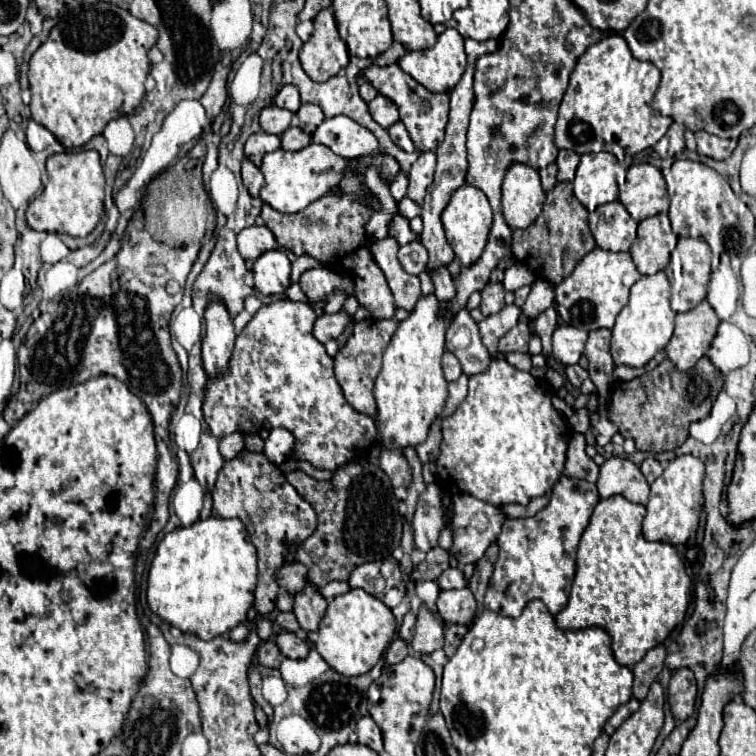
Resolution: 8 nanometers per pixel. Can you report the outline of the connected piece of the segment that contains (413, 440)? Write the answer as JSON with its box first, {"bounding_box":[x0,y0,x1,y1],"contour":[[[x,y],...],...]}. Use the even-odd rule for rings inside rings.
{"bounding_box":[374,295,448,449],"contour":[[[422,295],[414,311],[398,323],[398,329],[384,351],[384,365],[374,385],[378,405],[376,421],[386,449],[404,449],[422,443],[428,435],[428,427],[442,413],[448,397],[448,383],[440,365],[446,329],[448,325],[442,317],[440,301],[434,295]]]}

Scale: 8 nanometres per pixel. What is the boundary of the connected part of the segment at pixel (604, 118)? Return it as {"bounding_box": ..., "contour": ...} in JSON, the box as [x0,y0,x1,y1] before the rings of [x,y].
{"bounding_box":[556,35,672,161],"contour":[[[608,35],[598,43],[590,45],[586,53],[578,59],[576,69],[570,75],[568,91],[564,93],[564,99],[560,103],[558,121],[556,121],[556,147],[572,149],[578,155],[608,151],[614,153],[618,161],[624,160],[625,155],[634,155],[652,147],[666,135],[672,123],[672,119],[652,109],[652,99],[658,89],[658,83],[660,83],[658,67],[652,63],[638,61],[630,53],[630,47],[626,47],[626,39],[622,35]]]}

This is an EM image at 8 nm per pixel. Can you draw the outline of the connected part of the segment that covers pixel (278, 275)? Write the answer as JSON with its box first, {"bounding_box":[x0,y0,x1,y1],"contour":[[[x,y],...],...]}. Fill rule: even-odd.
{"bounding_box":[254,249,290,295],"contour":[[[272,249],[254,261],[254,289],[262,295],[282,295],[290,285],[290,259]]]}

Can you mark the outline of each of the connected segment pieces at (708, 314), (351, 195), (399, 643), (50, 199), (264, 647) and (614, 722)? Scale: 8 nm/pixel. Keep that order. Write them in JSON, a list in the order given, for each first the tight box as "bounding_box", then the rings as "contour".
[{"bounding_box":[666,301,720,371],"contour":[[[708,301],[676,315],[676,329],[666,345],[666,353],[678,371],[688,371],[710,349],[718,323],[720,319]]]},{"bounding_box":[262,155,400,319],"contour":[[[376,155],[376,157],[366,157],[364,161],[354,159],[354,167],[358,169],[358,175],[348,173],[342,181],[342,195],[334,195],[328,193],[322,199],[310,203],[306,209],[292,213],[292,215],[282,215],[278,211],[274,211],[270,205],[262,205],[262,221],[264,225],[274,233],[278,245],[286,247],[288,251],[292,251],[296,257],[300,255],[310,255],[314,259],[318,259],[320,263],[324,263],[326,267],[338,271],[338,273],[352,273],[354,275],[354,283],[356,283],[356,297],[360,301],[362,307],[366,307],[370,311],[372,319],[392,319],[396,313],[396,305],[392,299],[392,291],[386,283],[384,273],[380,271],[380,267],[374,263],[372,255],[370,255],[370,239],[366,239],[364,233],[364,225],[372,215],[372,209],[362,205],[362,197],[366,195],[366,185],[364,185],[364,169],[368,165],[376,165],[380,169],[380,177],[384,181],[392,181],[394,175],[400,171],[400,165],[394,157],[390,155]]]},{"bounding_box":[386,639,410,665],"contour":[[[396,639],[396,641],[392,641],[392,645],[388,647],[386,663],[388,663],[388,665],[396,665],[396,663],[400,663],[408,653],[410,653],[410,651],[408,651],[408,643],[402,641],[402,639]]]},{"bounding_box":[26,151,104,237],"contour":[[[68,151],[52,155],[46,161],[48,183],[40,197],[26,209],[26,221],[34,231],[66,233],[70,237],[86,237],[100,221],[104,211],[104,173],[96,151]]]},{"bounding_box":[256,639,284,667],"contour":[[[272,639],[260,643],[256,657],[258,657],[258,663],[264,665],[264,667],[280,667],[280,663],[284,659],[284,655],[280,653],[278,645]]]},{"bounding_box":[604,697,640,735],"contour":[[[634,697],[628,701],[628,703],[624,703],[624,705],[620,705],[618,709],[616,709],[616,713],[608,719],[608,723],[606,723],[606,727],[604,727],[604,731],[608,733],[608,735],[612,735],[636,709],[640,707],[640,701],[636,701]]]}]

